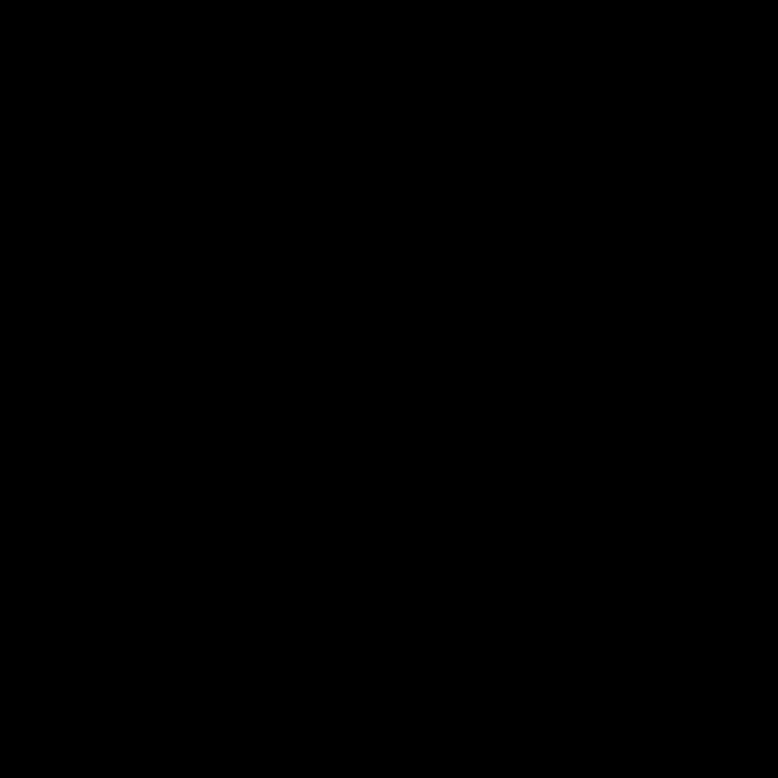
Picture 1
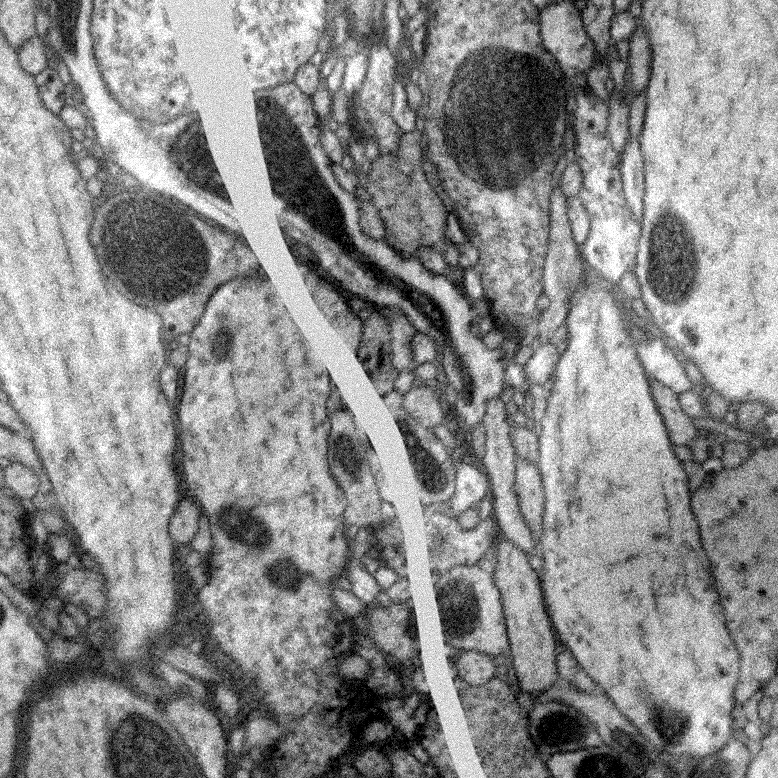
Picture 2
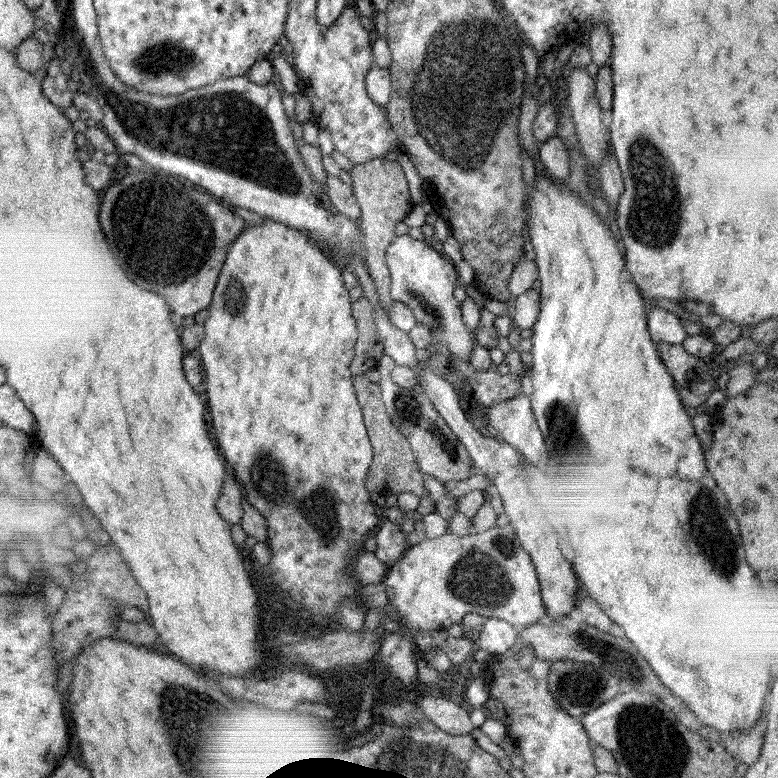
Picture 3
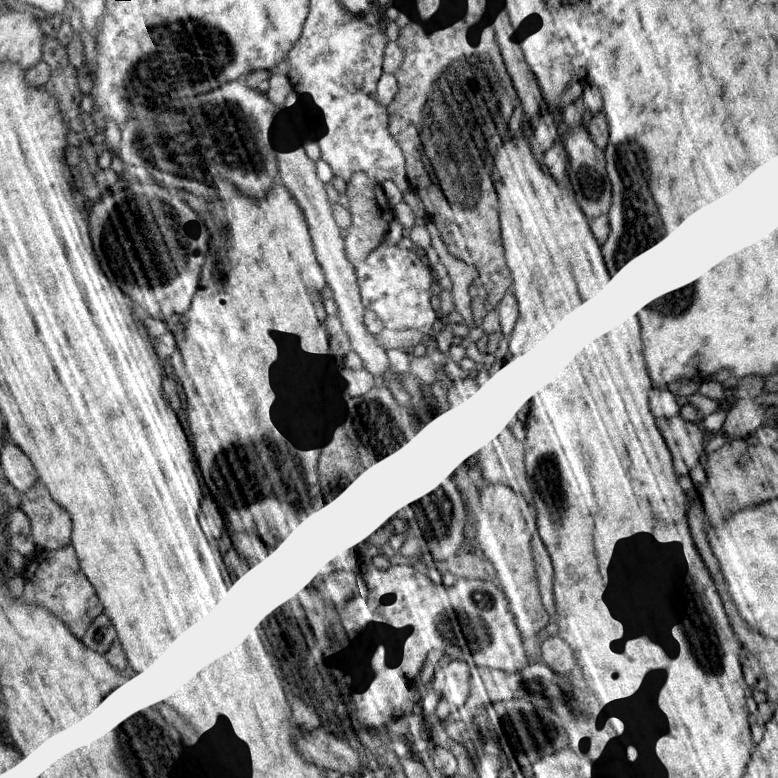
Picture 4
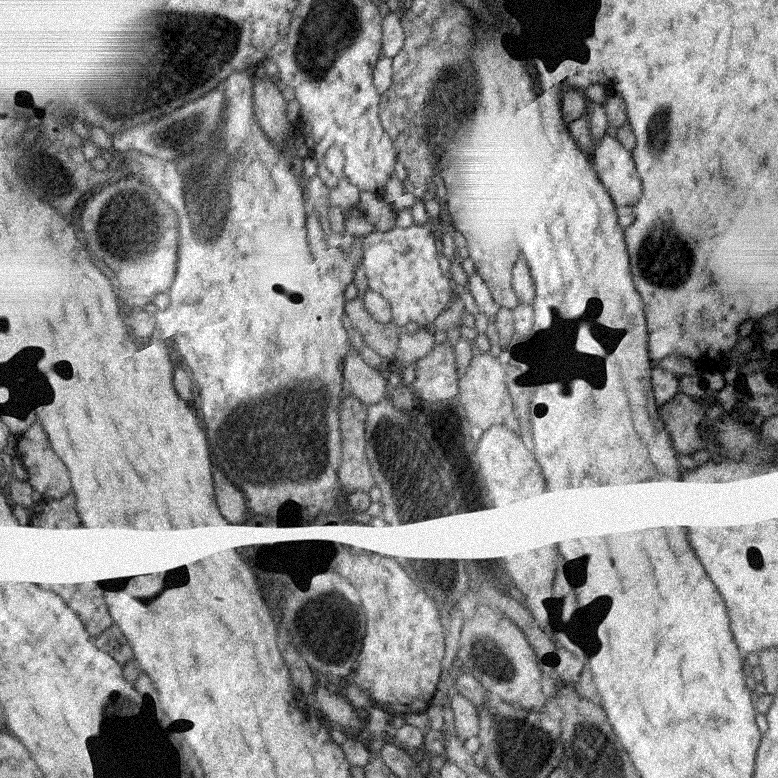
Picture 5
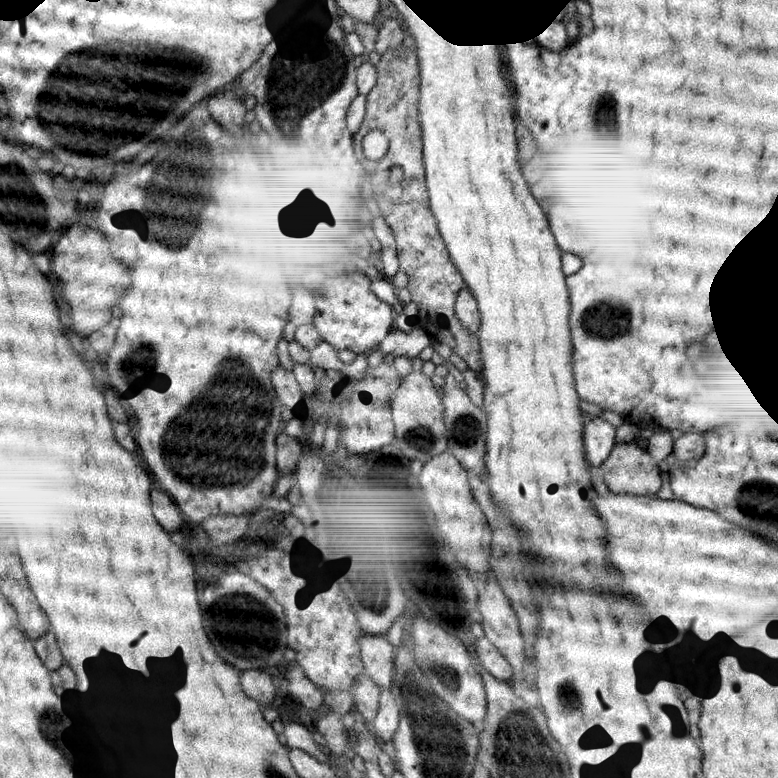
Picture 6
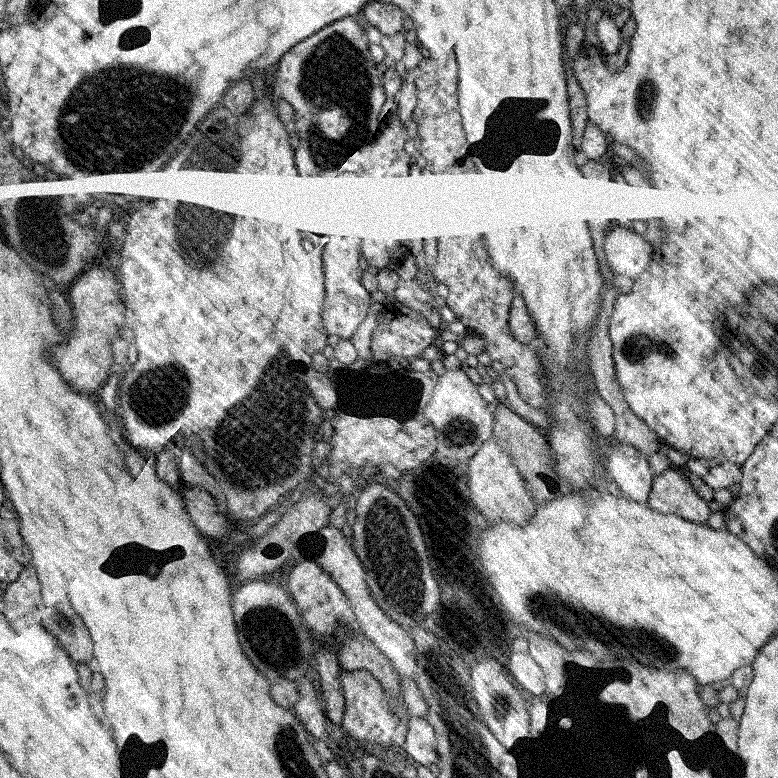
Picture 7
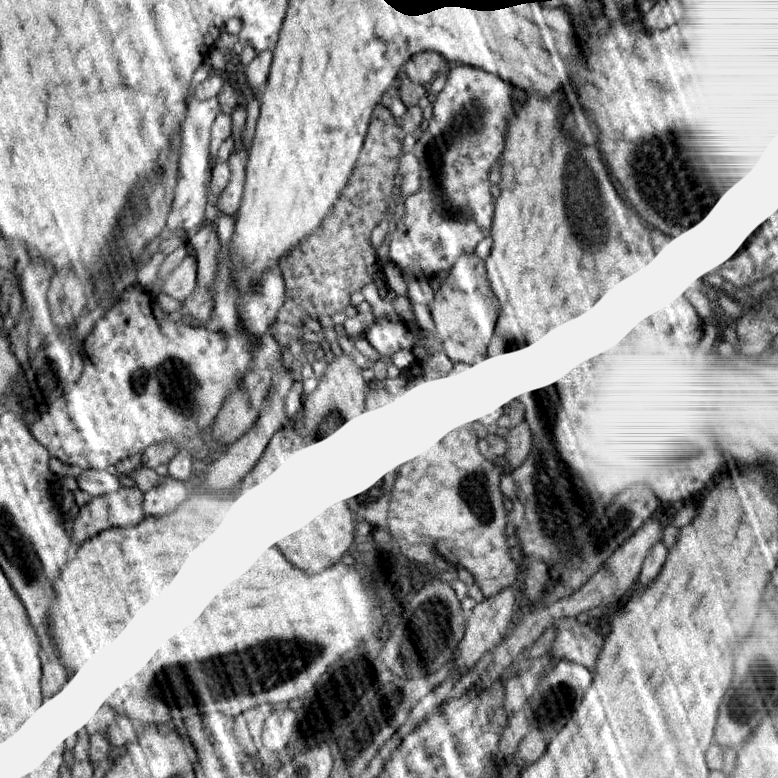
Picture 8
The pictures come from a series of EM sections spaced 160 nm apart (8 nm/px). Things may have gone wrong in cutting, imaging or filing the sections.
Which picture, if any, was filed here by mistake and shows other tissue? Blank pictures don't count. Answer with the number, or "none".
none

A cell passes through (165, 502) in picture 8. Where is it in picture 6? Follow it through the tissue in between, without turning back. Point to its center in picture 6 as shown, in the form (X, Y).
(600, 439)

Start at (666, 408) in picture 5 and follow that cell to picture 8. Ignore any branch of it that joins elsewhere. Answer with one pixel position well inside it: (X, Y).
(124, 506)

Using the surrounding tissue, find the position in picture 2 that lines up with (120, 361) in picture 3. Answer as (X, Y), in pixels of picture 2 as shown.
(97, 374)

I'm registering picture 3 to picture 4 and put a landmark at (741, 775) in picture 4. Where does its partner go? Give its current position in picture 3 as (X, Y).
(776, 698)

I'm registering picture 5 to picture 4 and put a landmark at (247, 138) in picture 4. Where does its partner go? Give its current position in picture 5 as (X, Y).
(243, 139)

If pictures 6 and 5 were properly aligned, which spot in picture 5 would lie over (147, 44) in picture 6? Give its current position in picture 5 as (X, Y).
(177, 18)

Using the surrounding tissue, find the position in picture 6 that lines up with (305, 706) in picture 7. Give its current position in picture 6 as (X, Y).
(262, 688)

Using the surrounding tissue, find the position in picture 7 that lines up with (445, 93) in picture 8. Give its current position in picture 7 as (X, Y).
(361, 51)

